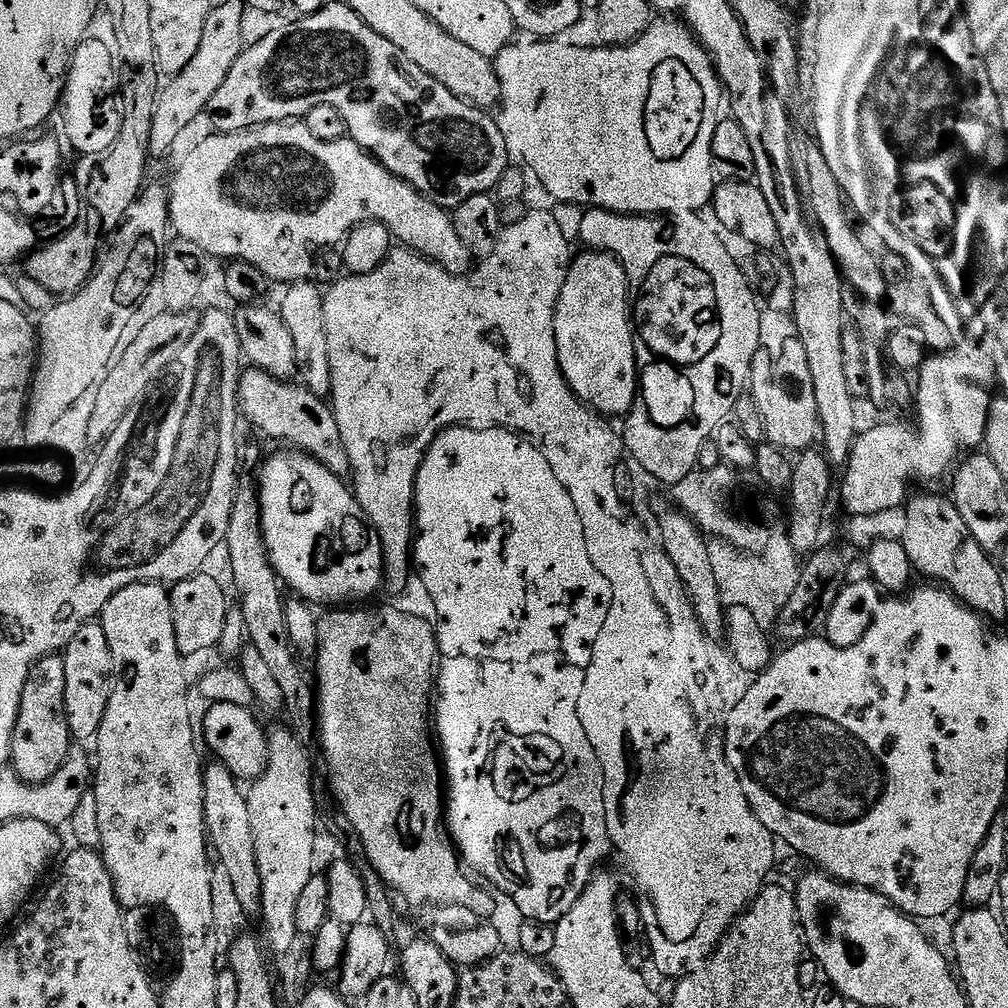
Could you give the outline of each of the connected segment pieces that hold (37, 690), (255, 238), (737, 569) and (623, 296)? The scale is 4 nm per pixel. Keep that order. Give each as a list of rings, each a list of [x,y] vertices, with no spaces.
[[[49,654],[28,669],[28,677],[22,686],[22,702],[18,706],[18,718],[12,735],[11,771],[28,784],[41,784],[66,762],[74,741],[66,718],[66,666],[63,655]]]
[[[281,122],[278,124],[260,124],[257,128],[247,128],[244,132],[222,132],[211,134],[184,161],[180,164],[180,169],[176,172],[176,177],[172,180],[172,188],[167,189],[168,194],[168,219],[170,228],[179,239],[186,242],[194,242],[204,251],[205,257],[221,256],[224,262],[244,261],[254,266],[269,281],[284,280],[283,282],[304,282],[312,275],[312,259],[314,250],[328,250],[339,245],[348,239],[348,235],[359,228],[362,224],[381,224],[386,226],[393,241],[399,242],[403,247],[411,248],[419,256],[425,256],[433,264],[438,265],[442,270],[446,270],[451,276],[467,276],[474,268],[473,256],[467,252],[458,239],[456,230],[452,225],[452,217],[445,209],[438,207],[434,202],[430,202],[418,190],[414,190],[404,180],[399,180],[394,173],[386,170],[376,158],[365,152],[363,148],[350,138],[335,140],[334,142],[318,142],[306,130],[302,122]]]
[[[782,534],[777,540],[769,539],[755,554],[740,551],[724,540],[712,538],[708,540],[708,557],[722,602],[728,608],[742,606],[750,610],[750,614],[761,622],[775,621],[798,586],[802,560],[794,545]]]
[[[591,250],[581,251],[581,256],[576,261],[567,265],[567,272],[564,276],[564,284],[561,286],[561,293],[558,294],[556,313],[554,314],[554,342],[557,344],[557,360],[564,381],[568,383],[568,389],[573,396],[580,399],[580,402],[601,417],[624,416],[627,417],[633,411],[632,403],[638,400],[638,340],[634,335],[634,321],[630,315],[630,305],[628,303],[628,276],[624,273],[624,267],[616,261],[608,252],[594,252]]]

